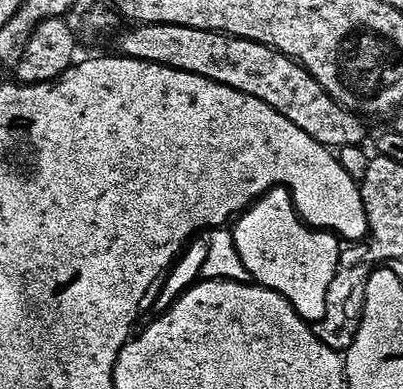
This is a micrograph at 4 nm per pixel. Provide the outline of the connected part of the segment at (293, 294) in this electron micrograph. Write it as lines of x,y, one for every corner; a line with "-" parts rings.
274,186
273,189
265,191
252,205
242,210
236,215
231,229
239,260
243,260
243,268
247,268
249,278
256,285
265,286
268,290
283,295
293,305
298,316
310,324
324,316
327,288
338,270
339,256
354,243
354,238
341,237
340,231
331,232
317,226
308,226
298,216
297,209
293,206
293,198
283,186

